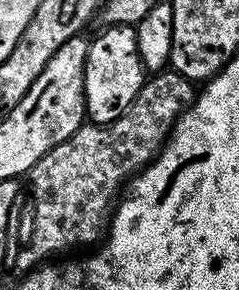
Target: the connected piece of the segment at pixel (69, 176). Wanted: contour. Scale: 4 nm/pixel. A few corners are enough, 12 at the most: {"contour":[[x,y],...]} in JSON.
{"contour":[[154,73],[119,120],[82,124],[27,174],[28,272],[106,237],[119,191],[198,93]]}

